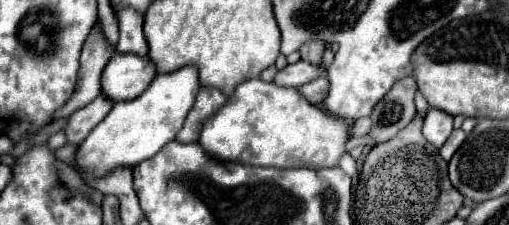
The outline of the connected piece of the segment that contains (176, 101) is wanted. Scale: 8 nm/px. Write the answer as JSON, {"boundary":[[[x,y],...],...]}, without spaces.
{"boundary":[[[183,66],[175,72],[169,74],[159,74],[151,86],[137,98],[133,100],[125,100],[125,102],[115,102],[113,110],[107,114],[107,118],[95,126],[95,130],[81,142],[79,152],[77,152],[77,166],[83,168],[85,172],[91,172],[93,176],[105,176],[109,174],[113,168],[119,166],[135,166],[145,158],[151,158],[153,154],[157,154],[157,150],[161,150],[161,146],[165,146],[165,142],[171,142],[177,132],[181,130],[193,102],[195,96],[199,92],[199,72],[195,66]]]}

